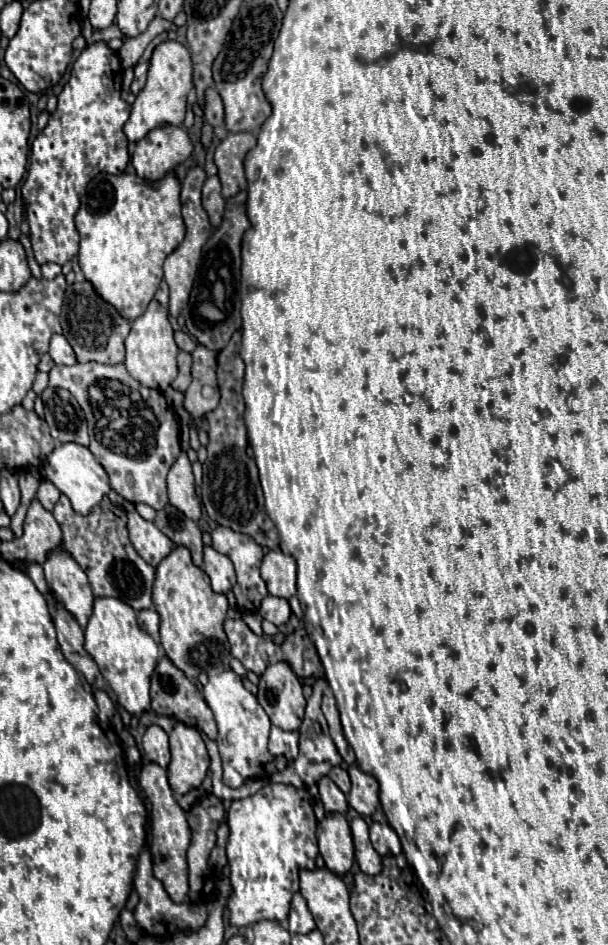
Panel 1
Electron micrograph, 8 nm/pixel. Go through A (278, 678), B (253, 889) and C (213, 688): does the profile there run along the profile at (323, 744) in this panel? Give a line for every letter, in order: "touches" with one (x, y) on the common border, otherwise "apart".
A: touches (304, 715)
B: touches (288, 783)
C: touches (277, 771)

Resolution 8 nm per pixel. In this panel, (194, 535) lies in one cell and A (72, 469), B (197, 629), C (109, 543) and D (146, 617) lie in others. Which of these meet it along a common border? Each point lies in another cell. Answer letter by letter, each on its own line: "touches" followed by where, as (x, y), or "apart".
A: apart
B: touches (190, 555)
C: apart
D: apart

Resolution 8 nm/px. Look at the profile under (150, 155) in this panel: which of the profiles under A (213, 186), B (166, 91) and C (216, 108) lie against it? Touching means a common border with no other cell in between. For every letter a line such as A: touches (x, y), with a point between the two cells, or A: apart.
A: apart
B: touches (158, 127)
C: apart

